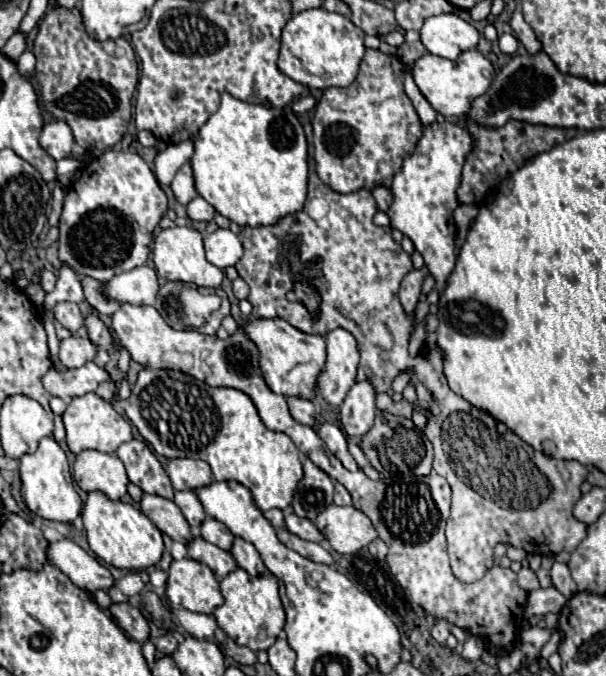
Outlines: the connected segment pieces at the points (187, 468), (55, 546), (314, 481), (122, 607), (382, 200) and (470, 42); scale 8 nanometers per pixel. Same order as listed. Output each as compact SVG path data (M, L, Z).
M194 458L168 460L166 472L172 480L174 490L198 490L214 480L210 466L204 460Z
M64 538L60 542L50 542L48 560L58 566L78 588L86 592L108 590L116 584L110 570L104 568L96 558L86 554L72 540Z
M300 454L300 458L302 458L304 476L294 490L292 508L294 514L314 520L326 506L332 504L334 484L332 478L324 470L320 470L310 458L306 458L304 454Z
M120 602L120 604L110 604L108 608L110 616L116 620L116 624L136 642L146 642L150 638L150 628L146 618L142 616L142 612L134 606L130 606L128 602Z
M378 186L378 188L372 190L372 194L374 194L376 202L378 202L378 208L380 208L382 212L388 212L388 208L390 208L390 204L392 204L392 194L390 194L390 190Z
M438 14L428 18L420 30L420 36L430 54L448 60L456 60L460 52L476 48L480 38L478 30L456 14Z

